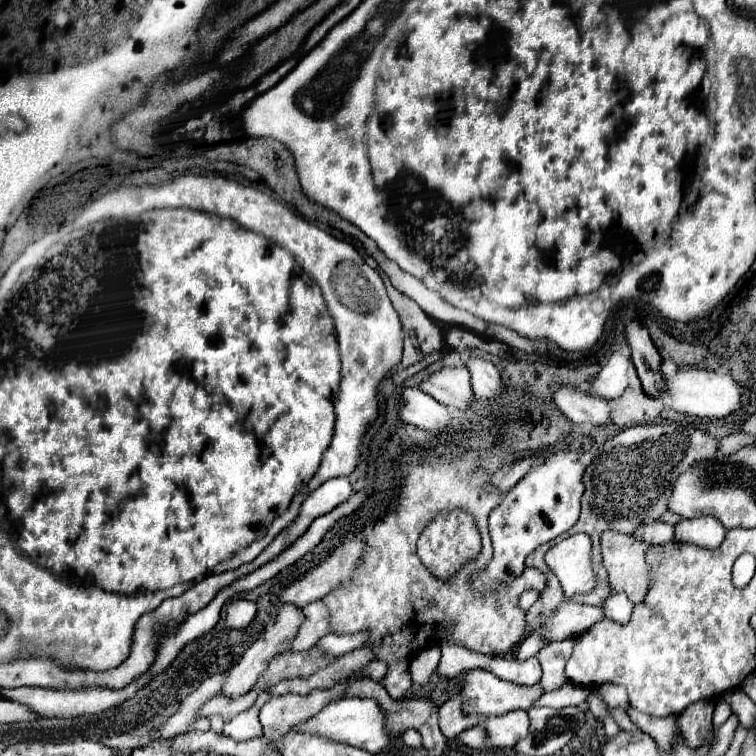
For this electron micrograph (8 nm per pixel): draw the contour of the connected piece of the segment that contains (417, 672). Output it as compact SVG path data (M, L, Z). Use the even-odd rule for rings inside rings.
M429 645L414 656L409 665L412 680L418 684L426 684L434 674L440 658L441 650L438 645Z

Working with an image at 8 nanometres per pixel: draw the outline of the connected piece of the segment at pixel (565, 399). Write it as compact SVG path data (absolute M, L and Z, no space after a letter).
M559 385L553 391L553 403L573 423L605 425L609 421L609 405L597 395L589 395L579 387Z

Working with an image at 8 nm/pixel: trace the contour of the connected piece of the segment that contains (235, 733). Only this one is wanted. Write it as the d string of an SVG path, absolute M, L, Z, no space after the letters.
M261 693L255 701L255 705L237 717L233 717L229 723L225 723L223 733L231 735L233 739L255 739L261 735L261 723L259 723L259 711L261 707L271 699L269 693Z

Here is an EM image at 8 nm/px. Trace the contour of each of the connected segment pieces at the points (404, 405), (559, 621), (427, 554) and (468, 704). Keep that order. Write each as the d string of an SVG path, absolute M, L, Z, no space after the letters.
M405 387L401 391L397 409L399 409L401 421L417 425L421 429L429 429L429 431L447 429L447 425L451 421L449 409L445 405L437 403L427 393L421 393L421 389L417 389L417 387Z
M563 603L553 617L539 625L535 631L541 635L543 641L563 641L563 639L573 639L581 635L589 625L601 621L603 609L601 607L589 607L589 605L579 605L579 603Z
M453 509L453 511L439 511L433 521L423 529L419 537L419 559L425 563L425 567L441 577L451 577L467 559L473 559L481 551L481 535L477 529L477 523L473 521L473 515L467 509Z
M465 671L461 675L461 699L463 699L463 713L467 715L479 715L479 719L487 719L493 715L505 715L515 709L529 709L531 701L541 697L541 687L525 687L525 685L515 685L509 681L503 681L495 677L489 671Z

